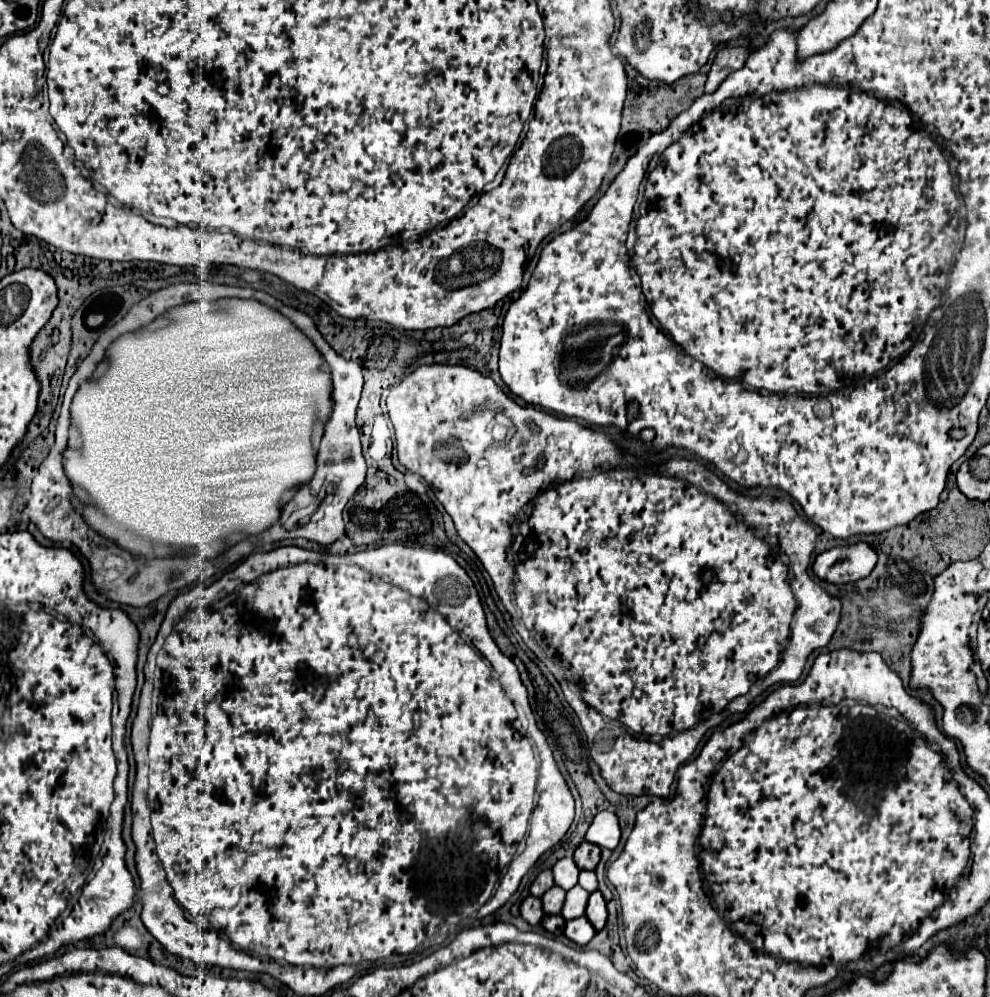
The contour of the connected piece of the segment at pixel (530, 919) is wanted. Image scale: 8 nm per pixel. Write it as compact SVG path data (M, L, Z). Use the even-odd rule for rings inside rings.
M528 896L522 906L520 906L520 914L522 918L528 922L528 924L540 924L540 920L544 918L544 912L542 912L542 900L536 898L536 896Z

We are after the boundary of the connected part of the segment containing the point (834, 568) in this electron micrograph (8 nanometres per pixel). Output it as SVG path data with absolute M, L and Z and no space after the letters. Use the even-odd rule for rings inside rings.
M856 542L850 546L836 546L816 556L814 572L818 578L846 584L868 576L876 566L876 550L866 542Z

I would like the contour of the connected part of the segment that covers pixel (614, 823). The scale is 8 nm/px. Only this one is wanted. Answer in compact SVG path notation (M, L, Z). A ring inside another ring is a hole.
M602 810L596 814L594 822L588 828L586 840L600 846L600 848L608 848L614 850L620 842L620 824L614 812L610 810Z

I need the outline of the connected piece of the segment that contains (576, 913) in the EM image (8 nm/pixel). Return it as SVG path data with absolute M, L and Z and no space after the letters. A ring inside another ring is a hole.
M574 886L572 890L566 892L566 902L562 908L562 916L564 920L574 920L584 916L586 912L586 904L588 904L588 892L582 886Z

